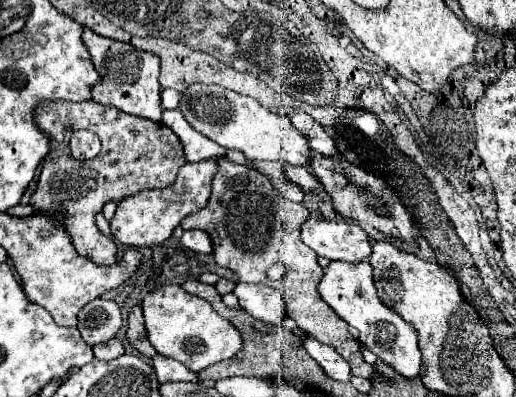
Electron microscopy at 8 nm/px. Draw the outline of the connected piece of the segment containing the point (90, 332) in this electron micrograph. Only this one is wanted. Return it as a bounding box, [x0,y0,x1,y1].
[77,298,121,346]

